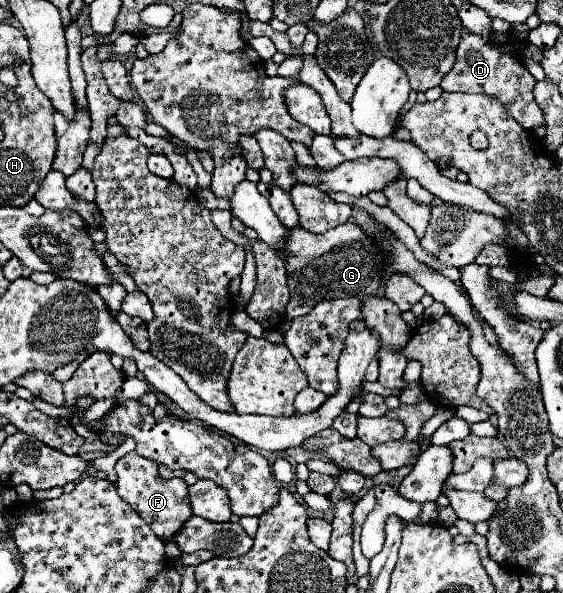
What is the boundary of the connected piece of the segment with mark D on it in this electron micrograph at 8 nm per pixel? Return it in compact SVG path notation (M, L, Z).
M466 29L462 31L462 39L456 51L456 63L440 83L442 91L484 93L490 99L498 99L512 115L512 119L528 131L542 127L546 123L544 113L538 107L532 93L534 85L536 85L536 79L528 73L528 69L522 63L518 63L518 59L510 59L510 55L500 55L500 51L494 51L494 47L490 47L488 43L482 43L482 39L478 39L476 35L470 35Z

